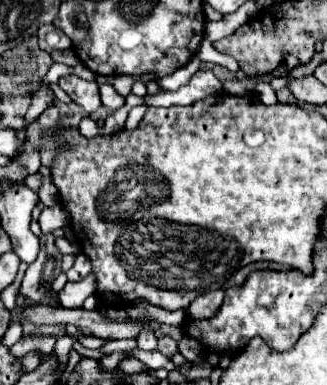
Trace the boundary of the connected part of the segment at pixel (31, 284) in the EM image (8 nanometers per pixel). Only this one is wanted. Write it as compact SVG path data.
M41 234L41 252L33 264L29 264L23 284L19 288L19 296L25 300L41 302L49 292L53 280L63 272L61 270L61 252L55 248L55 236Z

